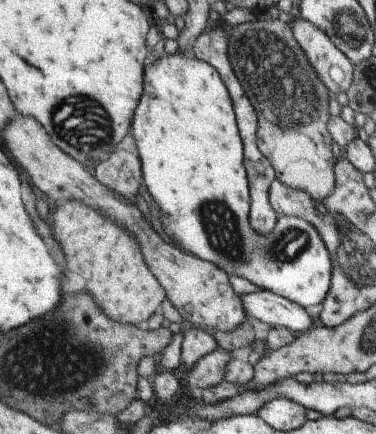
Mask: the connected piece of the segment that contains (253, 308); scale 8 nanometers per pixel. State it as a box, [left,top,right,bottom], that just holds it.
[241,289,315,333]

